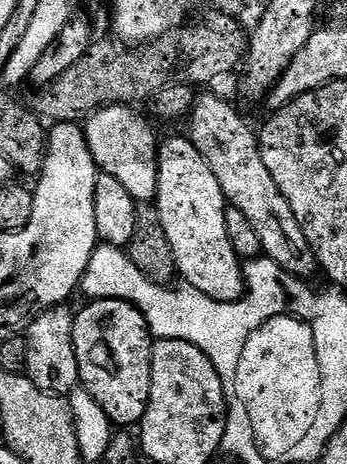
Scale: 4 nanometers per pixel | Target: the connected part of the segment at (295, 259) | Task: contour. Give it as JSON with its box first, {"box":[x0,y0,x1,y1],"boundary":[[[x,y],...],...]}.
{"box":[187,94,319,277],"boundary":[[[202,94],[192,107],[187,119],[188,123],[188,138],[193,140],[195,149],[199,149],[199,153],[205,158],[205,164],[211,169],[211,173],[215,173],[215,181],[219,181],[226,200],[242,211],[247,216],[247,221],[251,221],[255,234],[259,236],[261,250],[268,259],[275,261],[283,269],[287,269],[287,273],[298,277],[313,277],[309,275],[318,274],[319,264],[315,253],[311,249],[291,205],[287,205],[287,197],[283,197],[279,185],[275,185],[271,173],[267,173],[267,165],[263,165],[258,132],[252,131],[248,121],[227,100],[220,99],[217,95],[203,96]]]}

